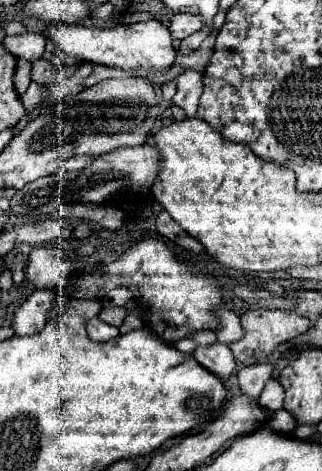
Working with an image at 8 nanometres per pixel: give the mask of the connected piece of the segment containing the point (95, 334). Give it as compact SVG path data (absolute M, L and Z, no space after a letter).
M94 318L94 320L88 322L88 336L92 340L96 340L96 342L108 342L108 340L118 338L120 336L120 330L114 328L114 326L110 326L110 324L100 322L98 318Z

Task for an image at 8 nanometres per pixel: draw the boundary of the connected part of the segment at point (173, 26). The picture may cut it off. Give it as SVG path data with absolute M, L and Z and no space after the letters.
M176 14L172 20L170 20L170 34L172 38L176 40L184 40L186 36L198 32L202 28L202 18L200 16L194 16L194 14Z

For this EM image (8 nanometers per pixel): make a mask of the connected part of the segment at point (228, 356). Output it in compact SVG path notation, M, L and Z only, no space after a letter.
M214 342L210 346L198 346L192 354L204 368L208 368L210 372L218 374L220 378L228 378L234 368L236 368L236 360L230 352L230 348L222 342Z

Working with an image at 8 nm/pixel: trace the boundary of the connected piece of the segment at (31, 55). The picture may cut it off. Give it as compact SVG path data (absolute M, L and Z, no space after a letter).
M24 34L24 36L6 36L2 44L8 52L18 58L26 58L30 62L38 60L46 46L46 36L42 34Z

